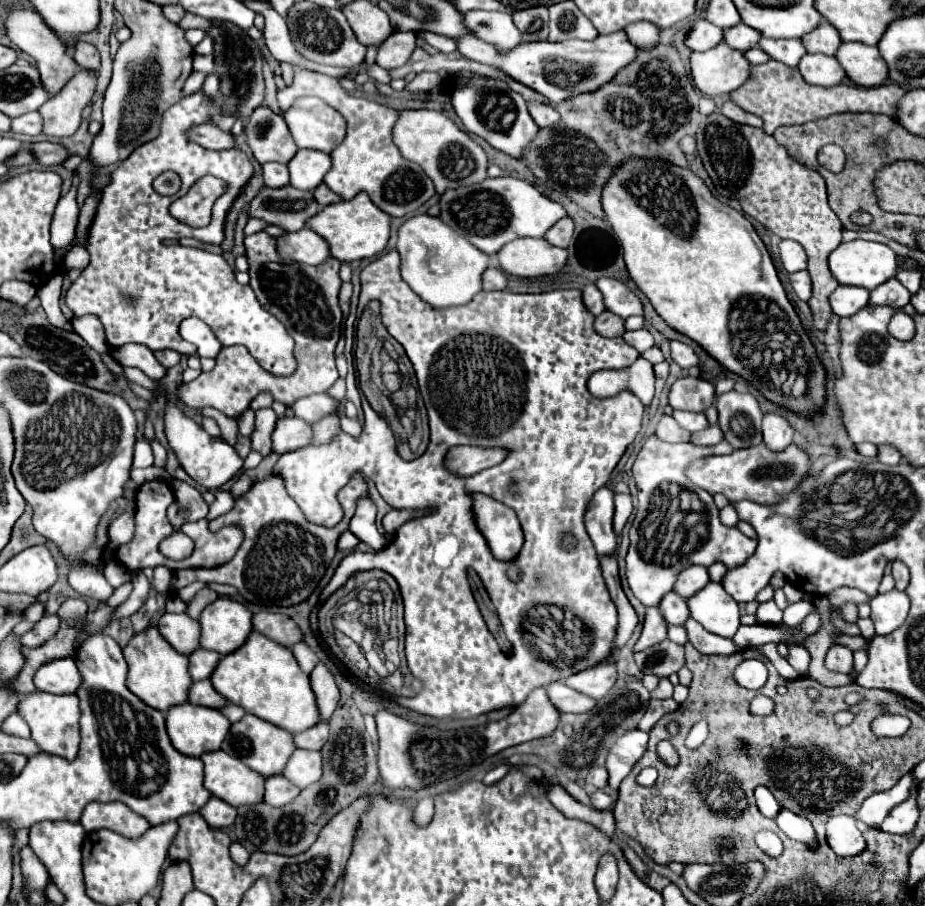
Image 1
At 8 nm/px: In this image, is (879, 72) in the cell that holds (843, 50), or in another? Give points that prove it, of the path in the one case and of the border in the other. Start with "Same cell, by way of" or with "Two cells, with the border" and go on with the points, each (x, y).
Same cell, by way of (863, 56)

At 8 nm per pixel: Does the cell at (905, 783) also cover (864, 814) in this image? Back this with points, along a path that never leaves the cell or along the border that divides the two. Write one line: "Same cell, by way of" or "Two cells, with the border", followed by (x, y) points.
Same cell, by way of (886, 801)

